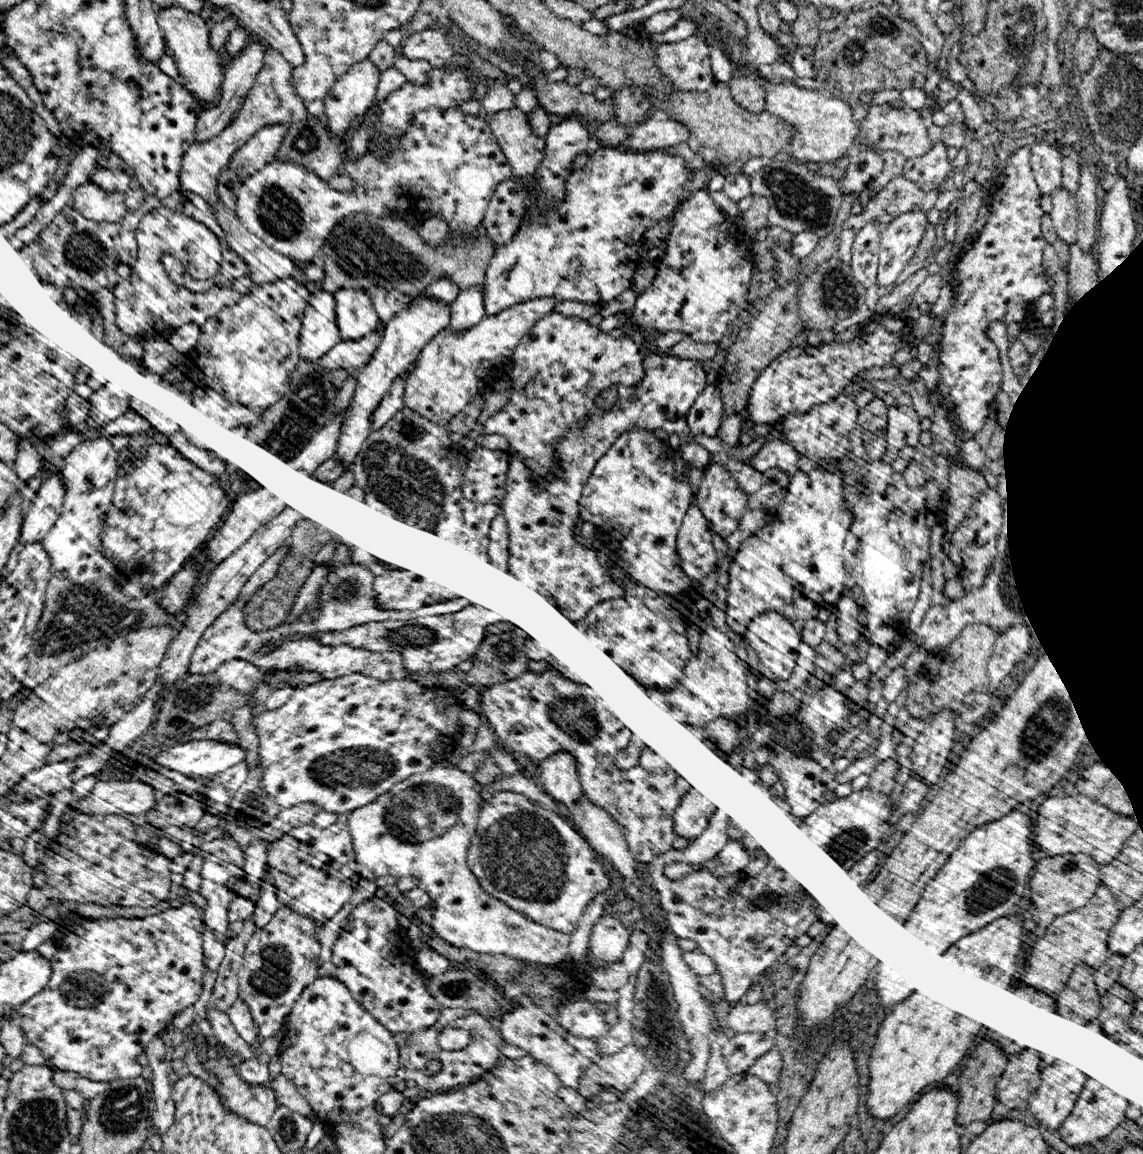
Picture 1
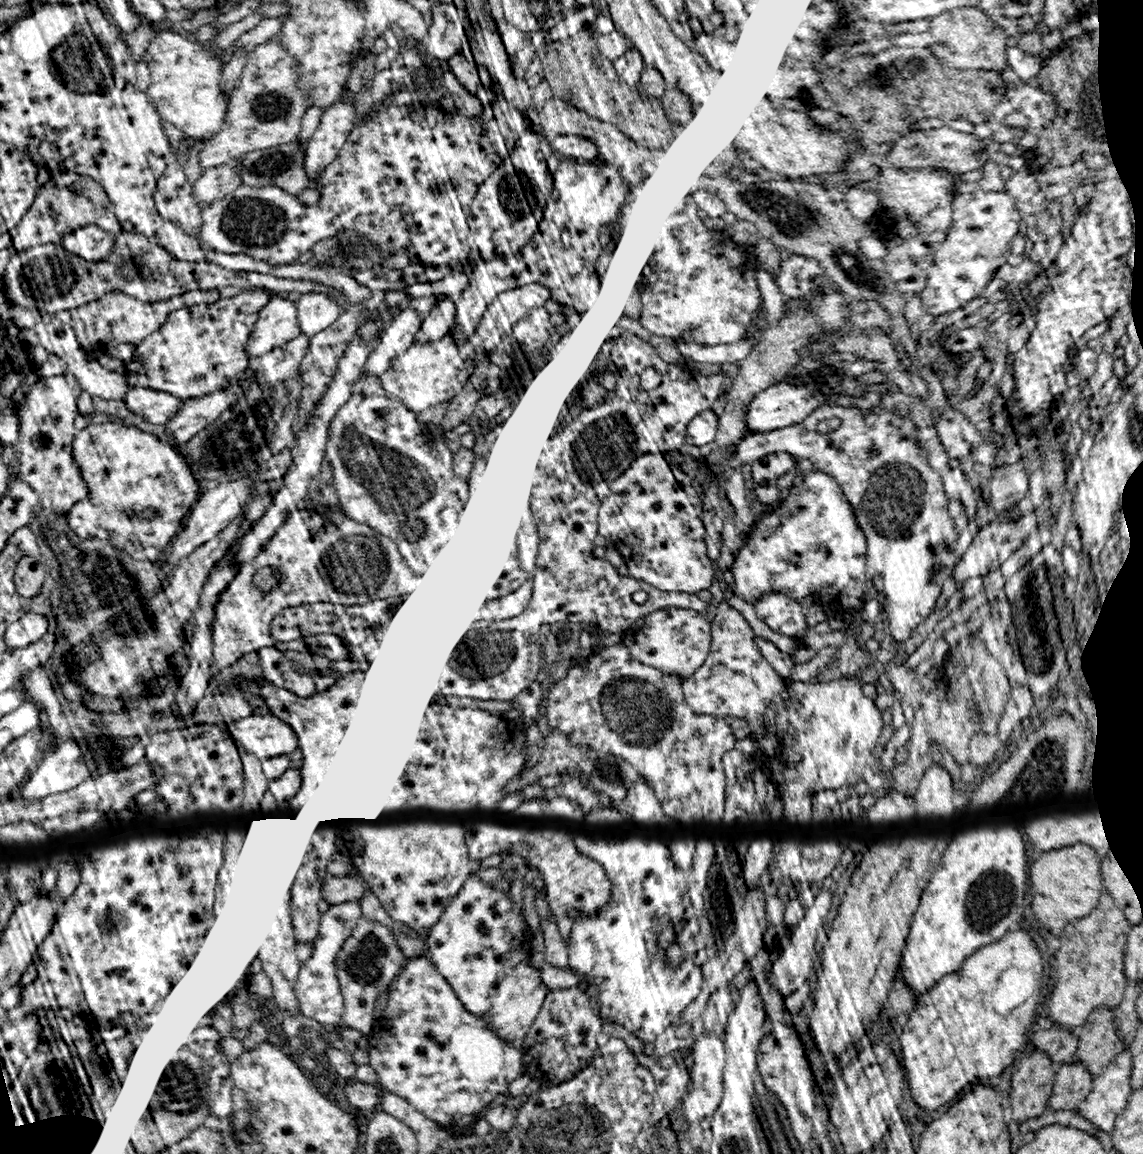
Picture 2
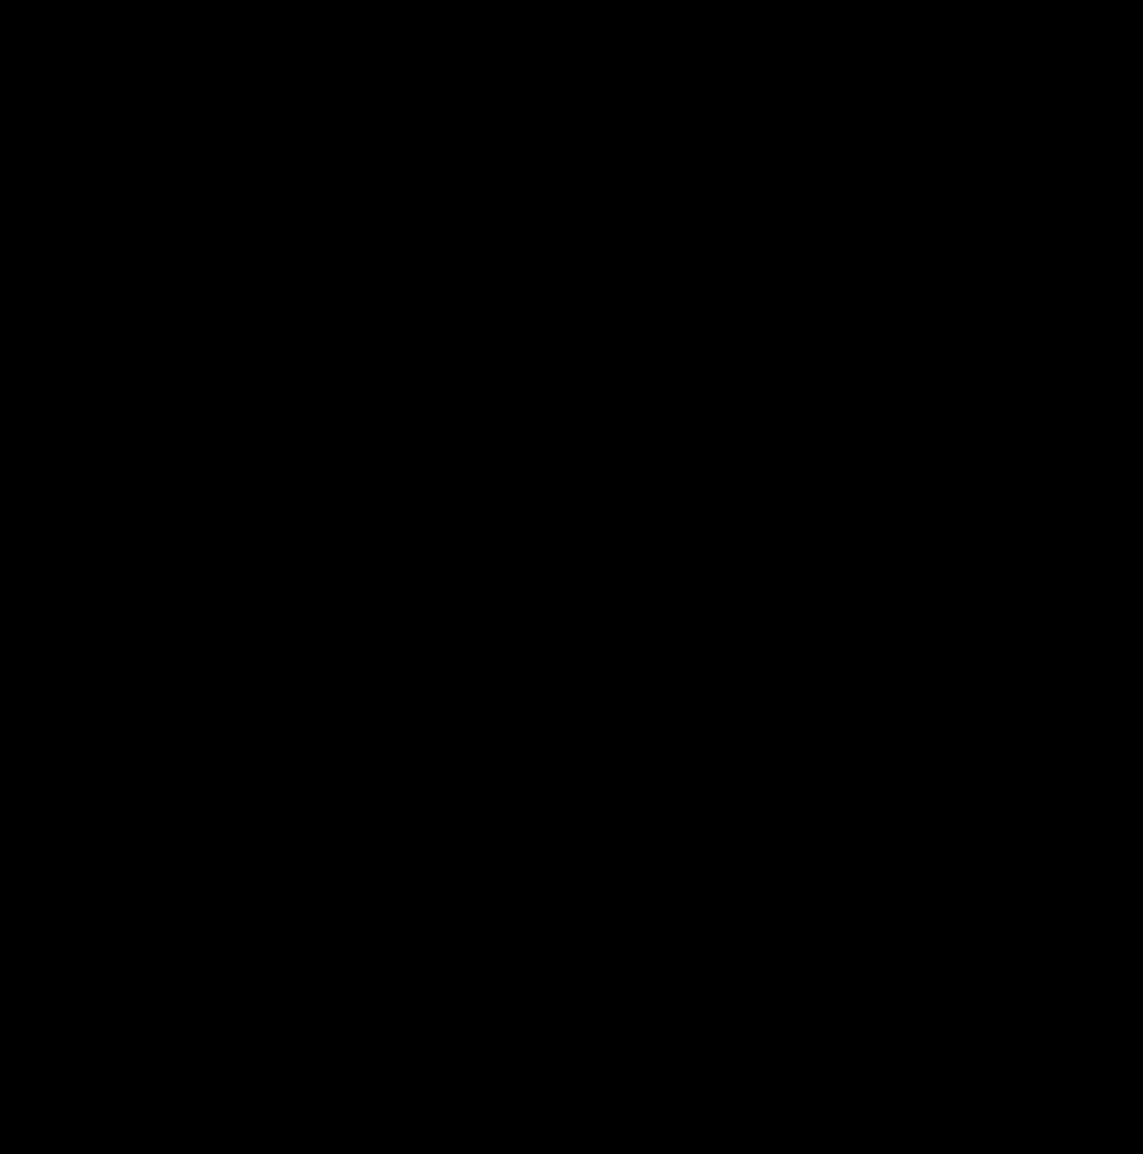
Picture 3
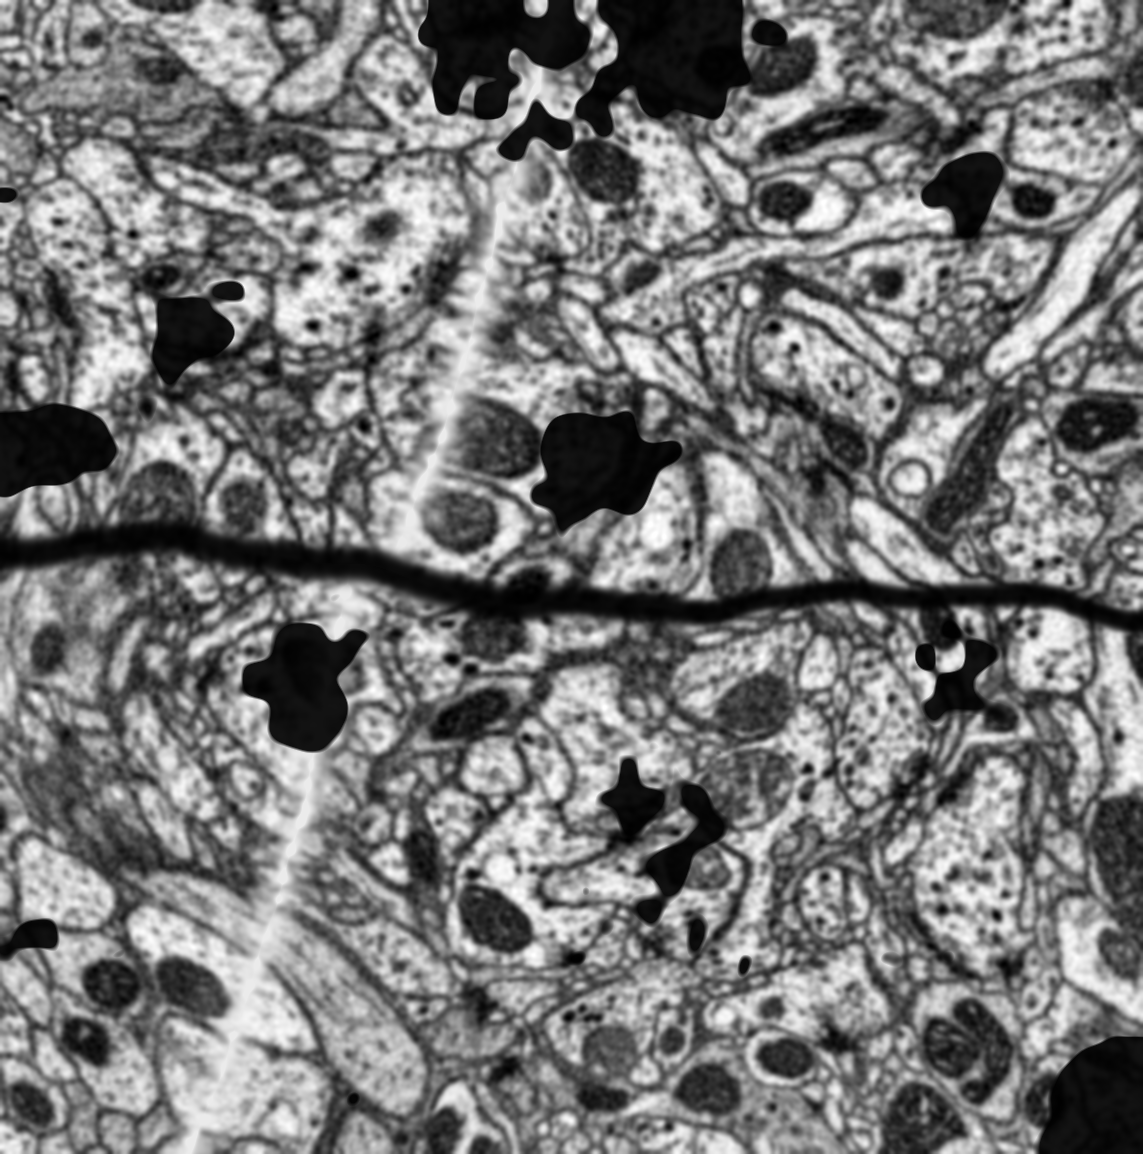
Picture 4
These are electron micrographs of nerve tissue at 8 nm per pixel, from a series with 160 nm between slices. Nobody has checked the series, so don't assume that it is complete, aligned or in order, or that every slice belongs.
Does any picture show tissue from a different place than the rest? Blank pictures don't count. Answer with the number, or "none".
none

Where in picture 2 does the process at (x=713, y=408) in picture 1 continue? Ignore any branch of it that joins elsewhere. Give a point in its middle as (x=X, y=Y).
(x=700, y=431)

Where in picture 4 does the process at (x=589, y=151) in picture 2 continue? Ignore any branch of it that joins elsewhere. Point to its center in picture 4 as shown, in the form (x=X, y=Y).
(x=485, y=157)

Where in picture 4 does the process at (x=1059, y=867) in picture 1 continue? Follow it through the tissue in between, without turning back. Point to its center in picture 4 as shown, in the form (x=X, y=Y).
(x=99, y=972)

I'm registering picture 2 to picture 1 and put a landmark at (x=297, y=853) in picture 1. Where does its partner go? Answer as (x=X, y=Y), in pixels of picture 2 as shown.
(x=395, y=834)

